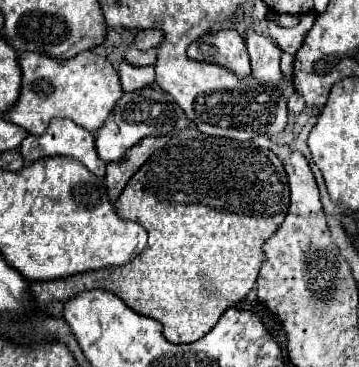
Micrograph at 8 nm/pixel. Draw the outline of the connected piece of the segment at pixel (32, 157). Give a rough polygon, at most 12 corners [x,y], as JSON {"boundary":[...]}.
{"boundary":[[52,119],[42,135],[28,135],[26,161],[68,155],[96,177],[96,157],[92,133],[70,119]]}

